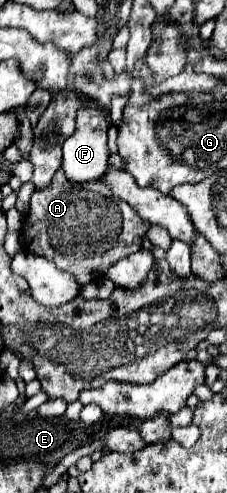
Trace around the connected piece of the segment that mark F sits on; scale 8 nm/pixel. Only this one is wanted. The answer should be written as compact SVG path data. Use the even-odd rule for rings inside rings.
M84 105L76 113L76 129L72 135L66 137L64 141L64 157L62 157L62 169L66 179L70 181L92 181L100 179L104 171L108 169L108 145L106 145L106 131L108 131L108 121L106 115L90 105Z

